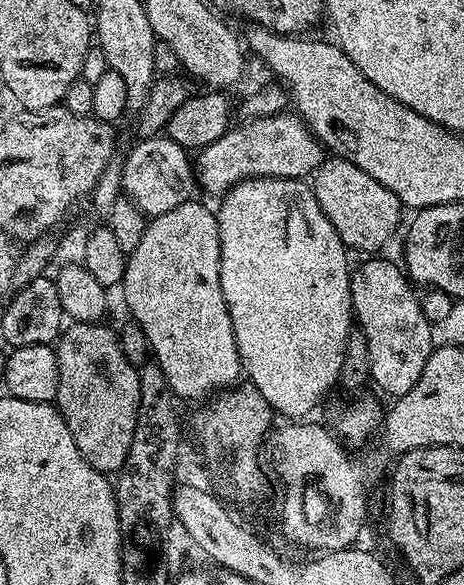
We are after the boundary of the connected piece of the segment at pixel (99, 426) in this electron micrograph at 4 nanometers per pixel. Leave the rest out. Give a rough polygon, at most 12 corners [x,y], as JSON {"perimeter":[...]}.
{"perimeter":[[107,324],[59,334],[54,405],[81,456],[125,464],[140,371]]}

